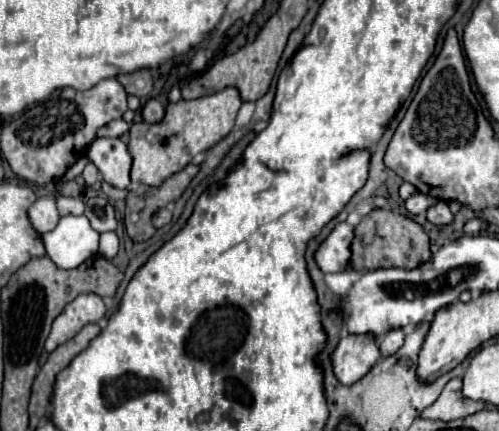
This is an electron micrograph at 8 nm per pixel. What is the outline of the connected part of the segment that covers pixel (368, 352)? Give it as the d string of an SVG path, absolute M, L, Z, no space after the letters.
M373 333L343 335L337 349L331 355L335 377L343 385L353 385L369 373L369 369L381 359L377 337Z

